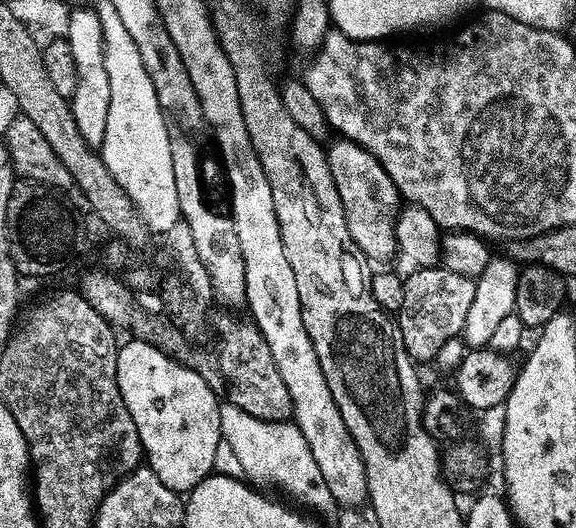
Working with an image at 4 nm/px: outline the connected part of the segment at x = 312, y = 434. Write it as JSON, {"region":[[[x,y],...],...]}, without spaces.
{"region":[[[248,164],[248,168],[252,168],[252,188],[256,188],[256,192],[248,192],[248,200],[236,200],[236,215],[230,218],[236,227],[245,266],[244,302],[251,312],[252,322],[270,348],[282,382],[290,391],[293,423],[306,439],[333,498],[343,507],[357,507],[367,499],[365,467],[334,405],[313,343],[302,325],[298,286],[282,246],[270,183],[266,180],[266,174],[260,176],[262,165],[256,168],[256,164]]]}

